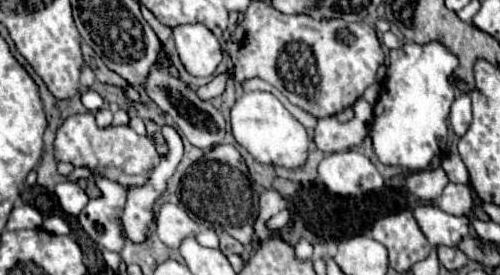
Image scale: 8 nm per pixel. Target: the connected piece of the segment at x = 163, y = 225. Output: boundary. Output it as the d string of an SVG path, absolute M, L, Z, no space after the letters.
M162 204L160 212L156 214L156 232L166 246L178 248L186 234L196 234L196 224L182 206Z

